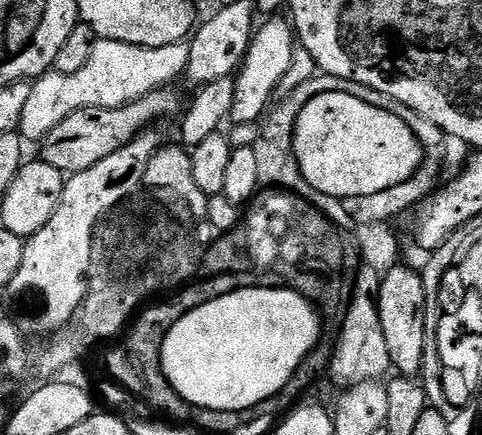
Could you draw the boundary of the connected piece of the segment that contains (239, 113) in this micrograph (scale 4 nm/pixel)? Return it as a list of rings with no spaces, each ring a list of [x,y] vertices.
[[[284,17],[269,18],[261,27],[259,24],[258,30],[252,36],[252,44],[248,47],[246,57],[240,65],[240,70],[234,75],[236,80],[234,105],[230,116],[233,124],[259,124],[265,118],[266,112],[273,102],[272,94],[280,91],[282,77],[286,77],[286,73],[290,69],[292,53],[297,46],[298,39],[294,34],[293,24],[287,18],[284,18],[285,20],[280,18]]]

